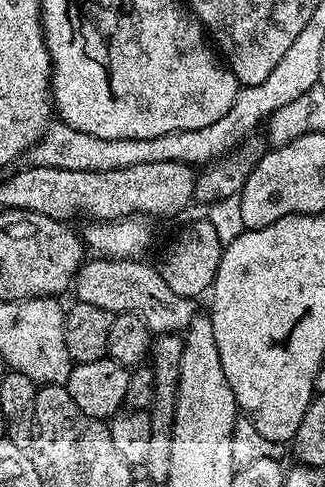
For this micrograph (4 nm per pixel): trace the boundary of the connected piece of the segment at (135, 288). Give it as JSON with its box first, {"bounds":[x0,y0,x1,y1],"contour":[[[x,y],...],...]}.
{"bounds":[73,256,197,334],"contour":[[[95,256],[95,259],[84,261],[73,283],[74,297],[81,302],[97,304],[105,308],[112,316],[117,314],[137,314],[155,334],[179,334],[186,331],[192,320],[197,317],[196,299],[177,296],[169,284],[159,275],[154,265],[143,260],[130,258],[109,258]]]}

